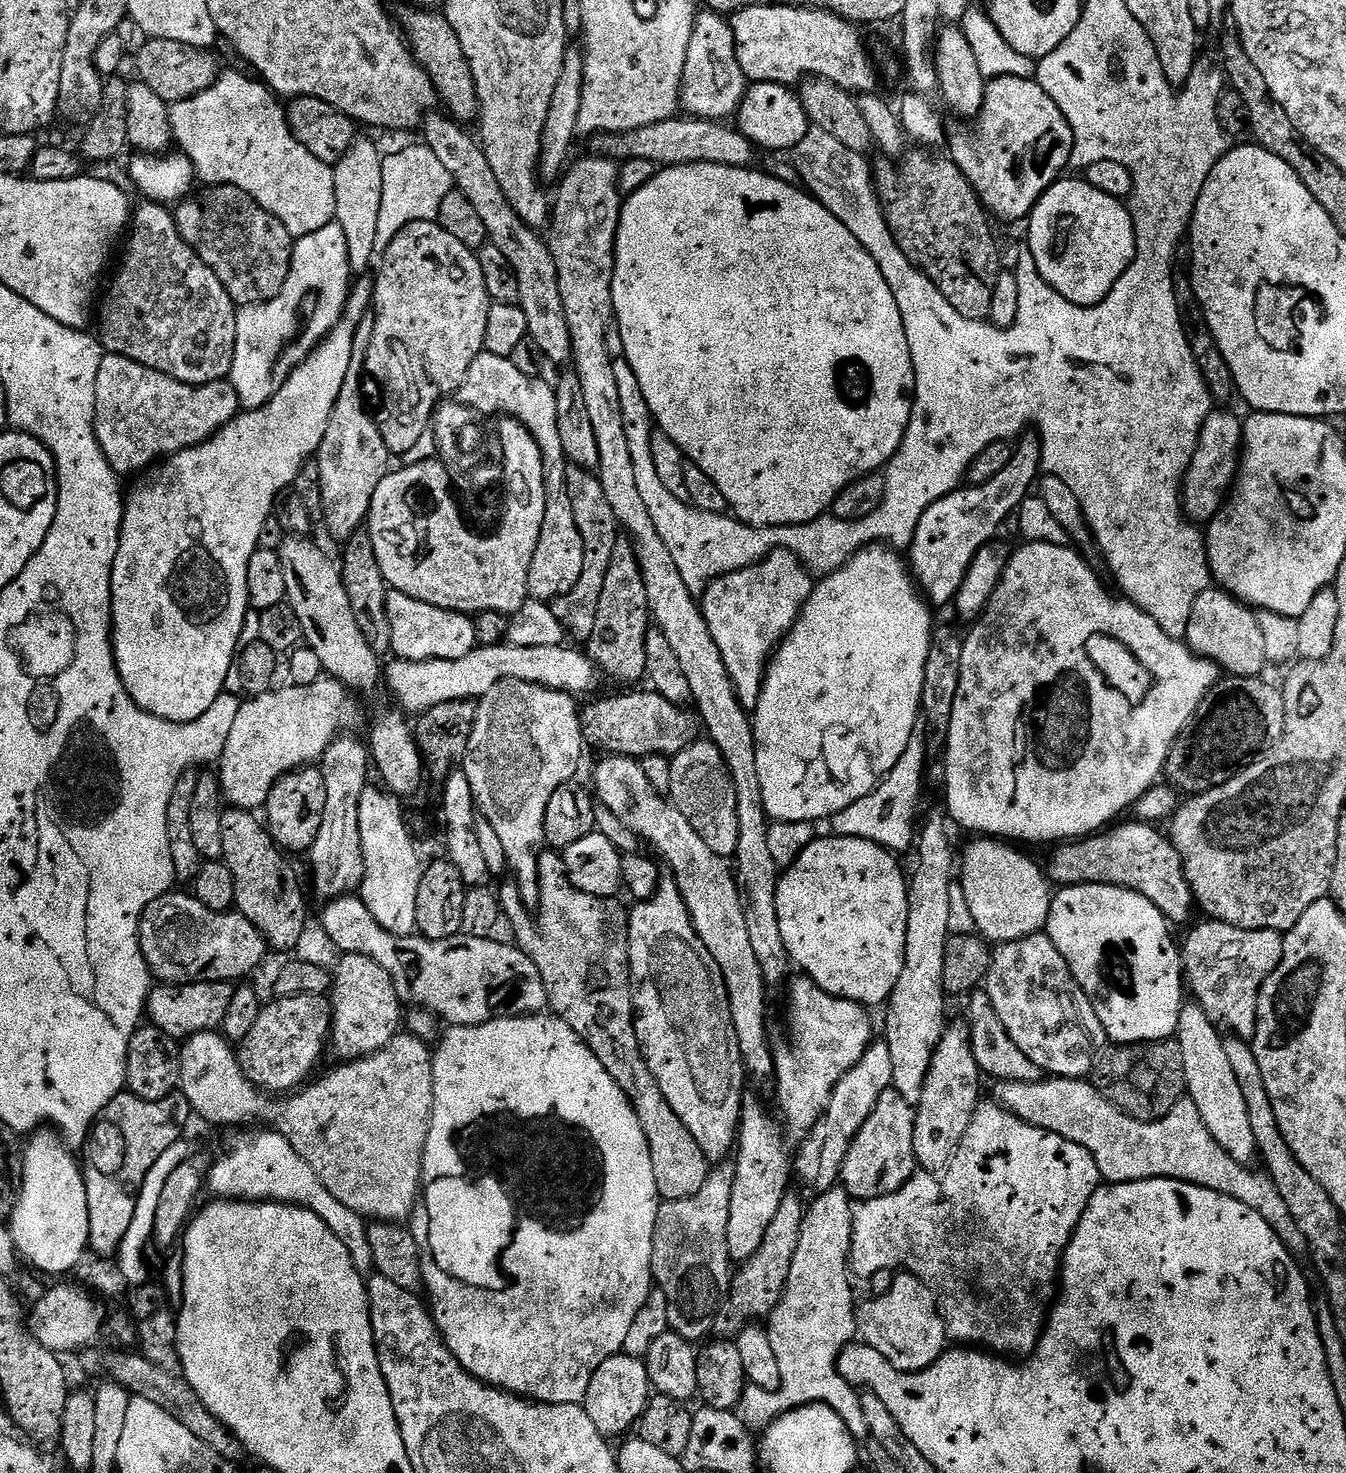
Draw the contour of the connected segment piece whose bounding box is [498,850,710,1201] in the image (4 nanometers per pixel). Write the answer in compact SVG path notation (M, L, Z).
M544 850L538 856L540 872L540 917L535 920L528 913L524 900L520 897L520 888L516 884L504 884L498 888L500 906L503 915L512 923L515 943L538 966L542 974L542 986L546 986L548 1008L560 1019L565 1020L572 1029L584 1039L584 1044L606 1066L606 1074L618 1082L618 1086L632 1104L632 1109L642 1122L646 1142L650 1146L650 1162L654 1162L654 1182L658 1182L658 1194L661 1201L690 1198L706 1186L710 1171L710 1161L702 1154L702 1146L694 1142L694 1134L682 1126L682 1118L674 1114L670 1102L662 1094L654 1074L644 1061L640 1052L640 1043L636 1037L636 1021L632 1006L632 971L628 953L628 917L629 909L619 904L619 899L607 896L591 896L575 888L570 882L564 865L563 855L556 850Z

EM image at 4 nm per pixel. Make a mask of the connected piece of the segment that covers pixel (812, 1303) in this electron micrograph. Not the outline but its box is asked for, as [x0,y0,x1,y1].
[734,1186,869,1442]

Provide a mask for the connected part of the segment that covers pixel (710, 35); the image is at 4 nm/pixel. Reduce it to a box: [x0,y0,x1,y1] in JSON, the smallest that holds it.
[680,11,750,122]

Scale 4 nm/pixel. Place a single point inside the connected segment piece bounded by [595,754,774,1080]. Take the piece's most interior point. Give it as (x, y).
(707, 883)

